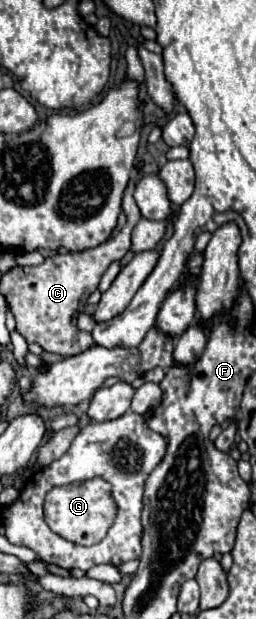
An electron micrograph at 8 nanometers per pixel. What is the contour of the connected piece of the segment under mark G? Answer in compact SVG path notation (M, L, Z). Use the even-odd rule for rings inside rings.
M93 478L77 484L55 486L45 496L45 522L61 538L79 544L93 546L101 542L117 516L117 502L113 500L113 486L105 478Z

